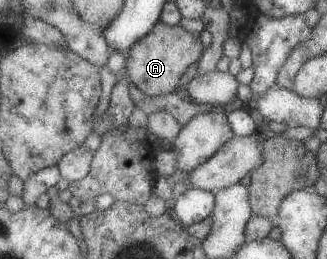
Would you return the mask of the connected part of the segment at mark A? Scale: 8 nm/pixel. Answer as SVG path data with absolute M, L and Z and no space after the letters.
M158 20L150 34L139 40L125 55L126 77L147 96L174 93L179 85L180 75L201 58L203 51L204 47L198 34L187 32L180 26L164 25Z

